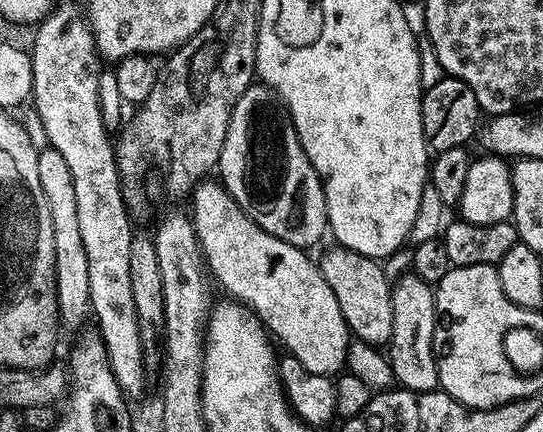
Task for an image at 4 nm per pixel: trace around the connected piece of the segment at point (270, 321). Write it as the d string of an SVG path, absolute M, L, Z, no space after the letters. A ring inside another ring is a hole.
M208 183L201 184L199 188L195 190L194 198L196 197L196 217L194 216L194 226L196 230L196 236L199 238L199 248L206 254L208 252L208 263L212 267L213 273L217 279L233 293L233 298L243 299L250 304L250 307L254 313L264 322L268 331L274 334L282 344L288 348L287 352L291 356L296 357L298 363L302 365L308 373L316 373L318 376L327 377L329 375L336 375L345 368L346 362L350 356L350 349L348 349L348 341L350 342L350 330L346 319L342 315L342 307L338 307L338 299L334 299L334 291L330 291L330 283L326 283L326 279L320 274L319 264L315 260L312 261L307 256L309 255L305 250L294 247L290 243L286 243L282 239L278 239L274 235L267 233L262 227L258 227L253 221L251 221L242 210L240 205L235 199L228 194L228 190L224 188L223 184L215 183L216 185L206 185Z

